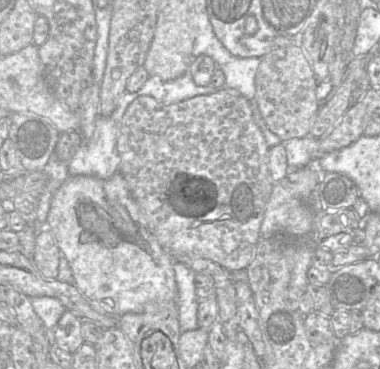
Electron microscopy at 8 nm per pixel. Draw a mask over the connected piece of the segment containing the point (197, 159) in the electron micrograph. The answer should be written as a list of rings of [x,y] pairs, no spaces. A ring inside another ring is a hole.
[[[223,87],[215,93],[198,95],[173,103],[162,104],[153,97],[144,95],[136,98],[127,108],[117,139],[119,172],[127,182],[129,191],[143,214],[143,224],[170,253],[209,259],[229,271],[246,270],[253,260],[257,243],[261,238],[261,225],[267,203],[274,187],[269,171],[269,146],[256,124],[250,102],[237,90]]]

